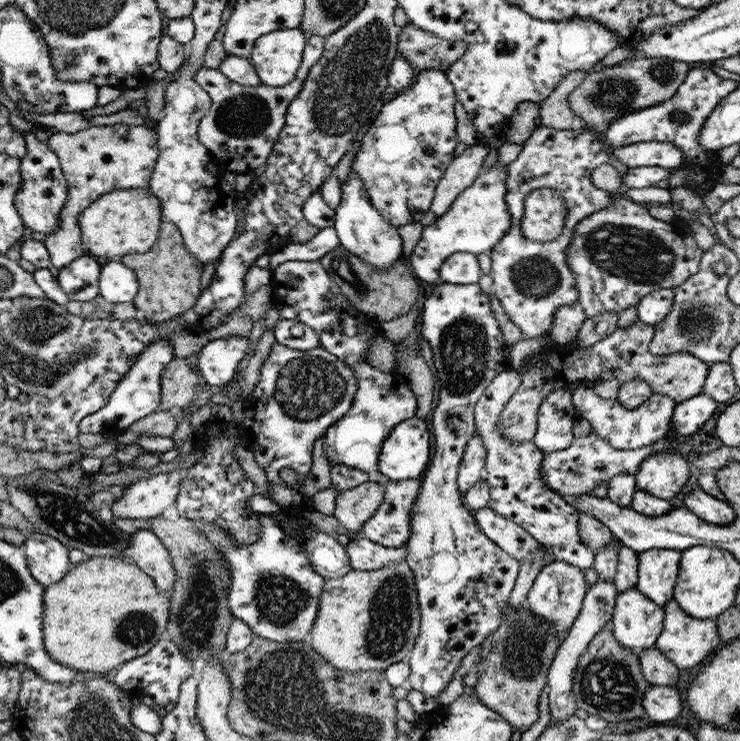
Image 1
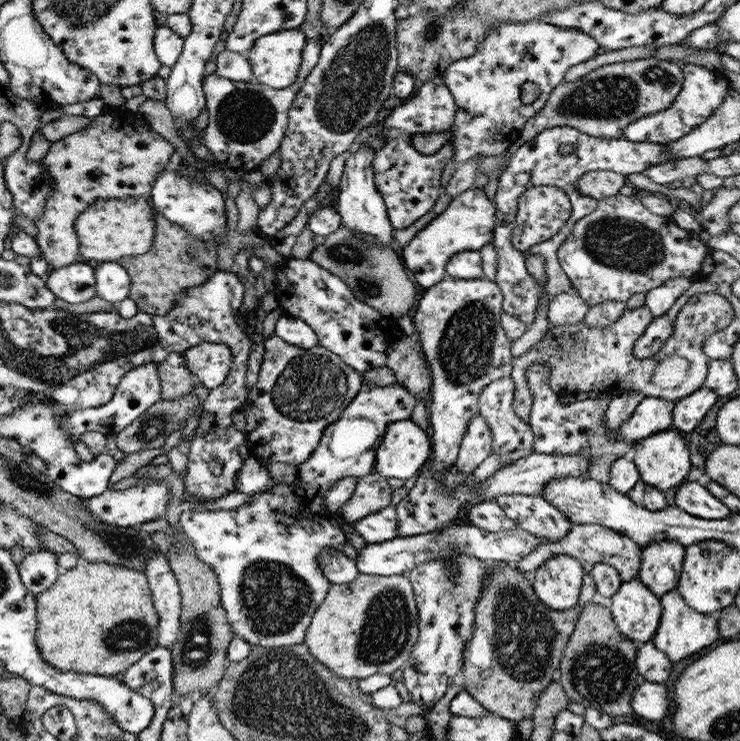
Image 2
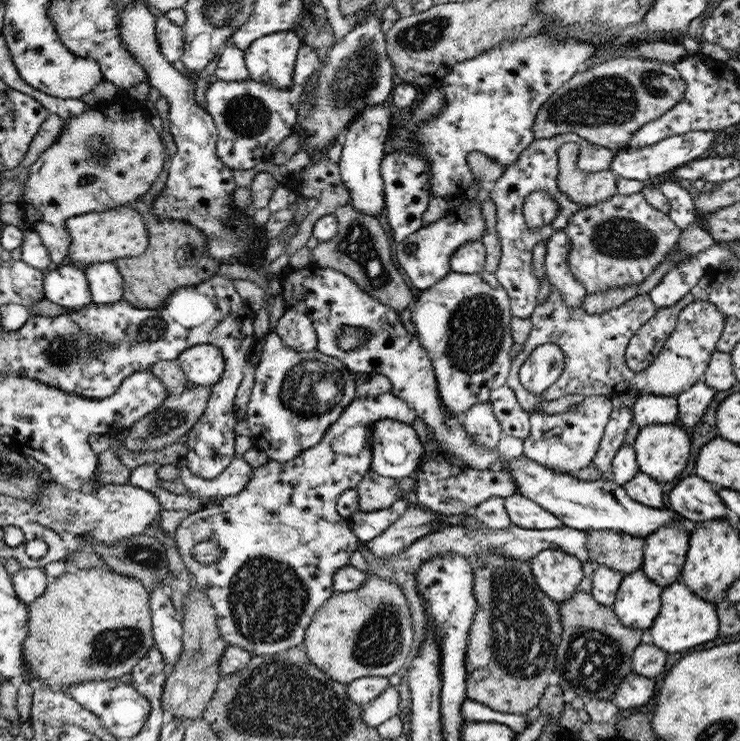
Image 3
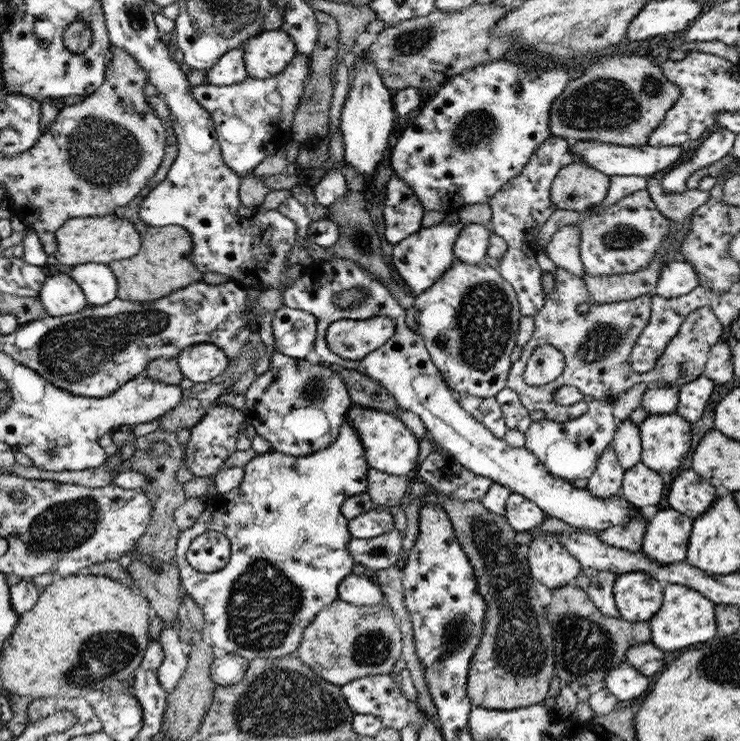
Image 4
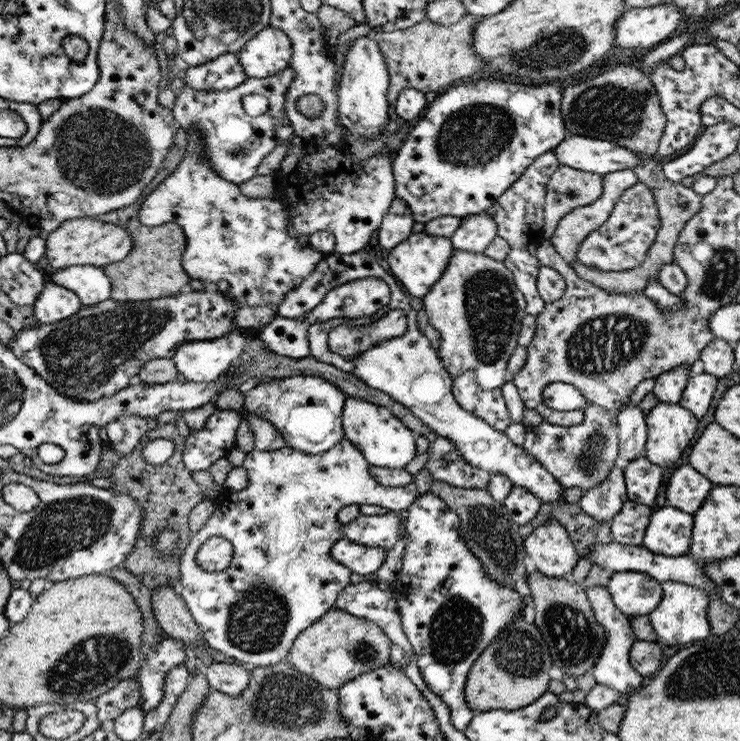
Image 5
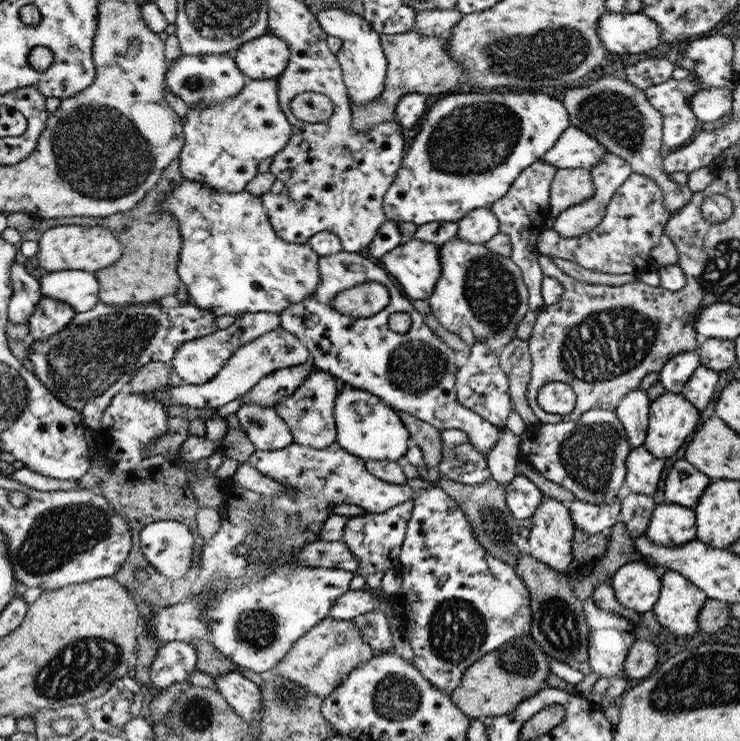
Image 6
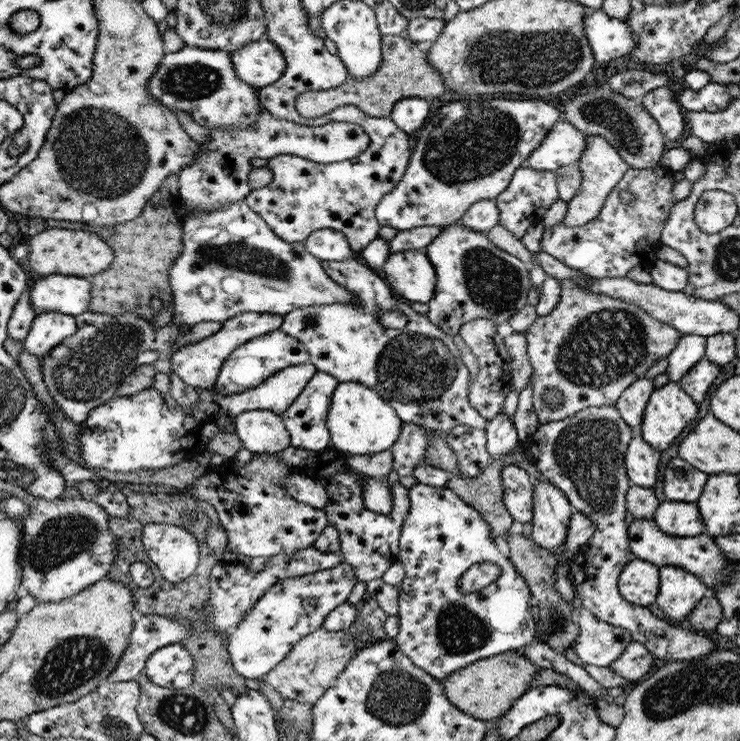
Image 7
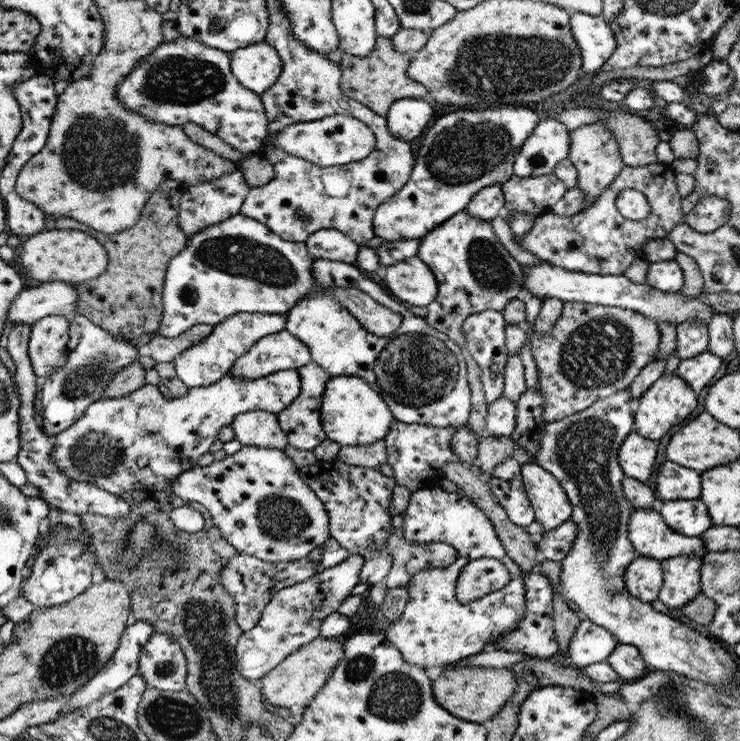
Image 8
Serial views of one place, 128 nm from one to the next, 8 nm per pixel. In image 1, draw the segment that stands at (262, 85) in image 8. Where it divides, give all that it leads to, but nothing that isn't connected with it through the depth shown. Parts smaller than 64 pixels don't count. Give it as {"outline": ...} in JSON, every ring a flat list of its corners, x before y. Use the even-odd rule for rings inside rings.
{"outline":[[293,28,269,32,256,40,249,59,262,85,282,87,296,78,307,36]]}

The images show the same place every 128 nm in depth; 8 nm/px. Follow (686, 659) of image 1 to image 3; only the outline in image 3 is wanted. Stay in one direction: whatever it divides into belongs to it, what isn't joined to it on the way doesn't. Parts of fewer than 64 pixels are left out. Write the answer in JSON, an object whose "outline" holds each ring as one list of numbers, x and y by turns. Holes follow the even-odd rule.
{"outline":[[682,582,669,584,661,592,661,609,648,629,647,640,666,654,684,652,719,636,719,618,715,604,696,596]]}

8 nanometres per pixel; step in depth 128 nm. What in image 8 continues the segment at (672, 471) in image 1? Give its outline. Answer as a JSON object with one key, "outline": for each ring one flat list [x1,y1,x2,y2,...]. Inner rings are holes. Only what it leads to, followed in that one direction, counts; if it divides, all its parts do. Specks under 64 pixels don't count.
{"outline":[[673,373,663,375,650,385,637,400,634,408,634,431,640,436,658,442,666,436,674,426,688,420,688,416,698,406,697,392,682,378]]}

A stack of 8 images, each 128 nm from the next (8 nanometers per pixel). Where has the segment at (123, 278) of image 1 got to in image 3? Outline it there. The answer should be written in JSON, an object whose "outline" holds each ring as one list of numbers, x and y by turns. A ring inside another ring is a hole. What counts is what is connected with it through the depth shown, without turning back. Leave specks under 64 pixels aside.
{"outline":[[113,262,93,263,83,268,89,282,93,303,113,304,122,298,122,276]]}

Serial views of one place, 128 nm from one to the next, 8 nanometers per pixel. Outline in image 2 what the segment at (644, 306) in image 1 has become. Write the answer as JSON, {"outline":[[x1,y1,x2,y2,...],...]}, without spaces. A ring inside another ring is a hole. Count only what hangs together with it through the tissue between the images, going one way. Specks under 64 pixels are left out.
{"outline":[[691,277,672,278,664,284,646,293,645,305,649,308,648,314,655,320,666,314,682,294,690,288]]}

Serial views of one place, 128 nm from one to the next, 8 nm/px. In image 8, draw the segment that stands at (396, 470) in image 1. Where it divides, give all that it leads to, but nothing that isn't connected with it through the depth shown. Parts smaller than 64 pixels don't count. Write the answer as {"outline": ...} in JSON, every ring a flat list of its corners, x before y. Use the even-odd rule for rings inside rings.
{"outline":[[357,376,330,377,324,387,320,405,322,428,327,438,342,447,372,444,384,440,395,419,389,406,363,378]]}

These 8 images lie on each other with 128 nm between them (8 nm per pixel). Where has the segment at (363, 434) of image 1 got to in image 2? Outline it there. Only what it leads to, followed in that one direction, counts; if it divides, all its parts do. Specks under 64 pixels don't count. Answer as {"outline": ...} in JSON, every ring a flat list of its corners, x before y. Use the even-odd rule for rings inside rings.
{"outline":[[397,383,391,384,390,386,363,384,353,401,343,410,343,413,340,415,340,420,348,420,348,422,366,420,366,422,374,424,376,440,380,442,389,422,411,420,415,403,415,396],[334,423,330,427,326,427,318,446,311,452,308,460,305,460,301,465,297,466,297,479,288,484,288,482,277,482,274,480,274,484,266,491,256,494,250,494,250,499,252,502,246,504,246,506,240,506,240,508,230,509,230,510,218,510,218,511,204,511,204,510,187,510,185,509,179,517,180,526,184,530,185,536,187,536,195,550,197,550,198,558,205,562,210,568,215,572,218,577,219,593,222,608,226,611,226,616,229,624,231,625,232,632,235,636,243,638,248,644,254,646,261,646,262,648,276,648,276,647,288,647,294,644,302,644,305,642,306,631,310,626,313,614,315,610,323,603,326,598,328,591,331,587,331,582,324,576,324,573,319,567,319,556,325,550,342,550,346,546,346,533,342,530,341,521,339,514,333,514,330,509,324,508,324,496,325,494,338,482,341,478,345,476,357,476,357,478,366,476,374,472,375,461,374,456,370,460,366,452,360,456,354,456,354,458,336,458,330,452,328,447,328,442,332,438,331,430,336,430,334,428]]}

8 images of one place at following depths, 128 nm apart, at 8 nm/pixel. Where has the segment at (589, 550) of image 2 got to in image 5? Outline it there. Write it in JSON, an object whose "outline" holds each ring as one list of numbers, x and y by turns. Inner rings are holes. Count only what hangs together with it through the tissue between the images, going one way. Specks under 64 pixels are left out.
{"outline":[[627,500,610,523,613,542,640,545,653,511,654,508]]}

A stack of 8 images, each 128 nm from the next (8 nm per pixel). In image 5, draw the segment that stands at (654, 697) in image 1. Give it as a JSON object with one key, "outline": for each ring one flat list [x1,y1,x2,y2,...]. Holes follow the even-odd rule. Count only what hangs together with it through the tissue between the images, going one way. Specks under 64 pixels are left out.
{"outline":[[593,586,586,589,587,599,594,611,594,616,605,630,605,645,599,654,598,660,594,663,590,674,595,676,598,684,614,687,622,697,627,696,642,686,643,676,634,670,629,661,629,652,634,642,637,641,632,630,631,617,616,608,610,592,605,586]]}

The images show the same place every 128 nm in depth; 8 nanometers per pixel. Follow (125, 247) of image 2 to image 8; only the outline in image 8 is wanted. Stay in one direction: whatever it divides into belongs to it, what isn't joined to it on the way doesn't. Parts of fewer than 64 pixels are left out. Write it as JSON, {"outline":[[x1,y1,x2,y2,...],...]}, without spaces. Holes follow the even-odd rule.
{"outline":[[59,230,43,231,34,236,25,237,20,245,20,262,26,274,39,283,60,281,80,286,80,284,97,279,109,267,109,254,104,246,86,232]]}

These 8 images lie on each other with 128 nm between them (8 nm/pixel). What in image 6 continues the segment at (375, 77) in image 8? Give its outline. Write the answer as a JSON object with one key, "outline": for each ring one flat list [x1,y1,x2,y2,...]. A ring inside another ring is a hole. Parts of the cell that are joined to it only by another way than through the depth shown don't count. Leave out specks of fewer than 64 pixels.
{"outline":[[415,29,402,34,381,34,381,45,387,58,385,85,377,99,363,105,352,105,352,126,361,133,369,131,375,124,395,120,395,108,398,101,410,92,430,96,430,94,450,93,458,84,464,68,447,52,449,38,426,36],[317,92,302,93,290,101,290,110,293,115,312,124,327,121,333,113,333,108,332,99]]}

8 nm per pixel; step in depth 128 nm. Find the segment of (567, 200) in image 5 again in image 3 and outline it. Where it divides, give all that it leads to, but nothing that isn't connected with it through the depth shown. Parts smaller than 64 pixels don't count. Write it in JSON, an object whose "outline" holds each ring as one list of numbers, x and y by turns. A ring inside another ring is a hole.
{"outline":[[567,143,559,149,557,187,572,202,592,206,617,194,617,178,609,168,584,172,577,167,578,146]]}

